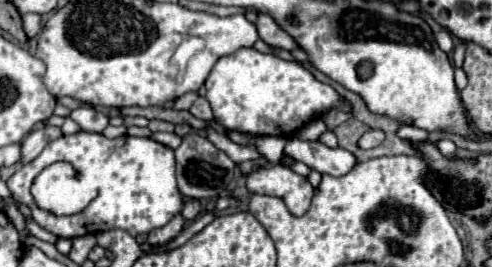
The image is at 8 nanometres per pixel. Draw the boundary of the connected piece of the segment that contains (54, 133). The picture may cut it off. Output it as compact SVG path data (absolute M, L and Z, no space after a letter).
M38 127L32 133L28 133L20 147L20 151L22 151L20 163L26 163L26 161L32 161L34 157L38 157L40 151L46 147L46 143L58 139L60 135L62 135L60 127Z

